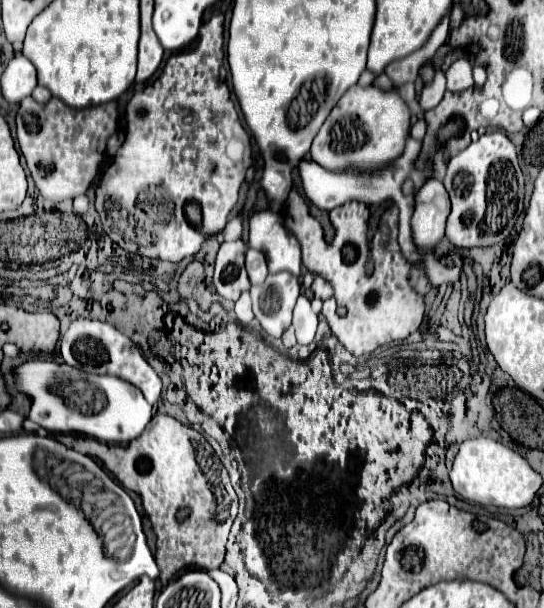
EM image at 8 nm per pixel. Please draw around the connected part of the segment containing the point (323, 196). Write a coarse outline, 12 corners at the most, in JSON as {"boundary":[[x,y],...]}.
{"boundary":[[409,140],[401,158],[379,172],[329,172],[301,160],[309,202],[333,210],[349,200],[403,206],[401,186],[421,142]]}

